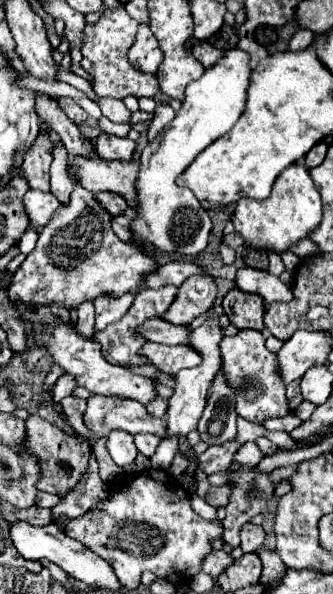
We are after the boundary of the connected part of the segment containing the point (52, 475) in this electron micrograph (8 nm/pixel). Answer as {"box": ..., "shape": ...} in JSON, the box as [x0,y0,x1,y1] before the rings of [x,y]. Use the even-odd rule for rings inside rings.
{"box":[24,415,90,495],"shape":[[[28,415],[28,419],[24,421],[24,427],[26,427],[24,447],[40,463],[40,479],[38,479],[36,487],[40,491],[48,491],[54,495],[66,495],[80,481],[82,473],[88,467],[90,449],[88,449],[86,439],[84,437],[70,437],[64,431],[60,431],[58,427],[54,427],[52,423],[48,423],[36,415]]]}

